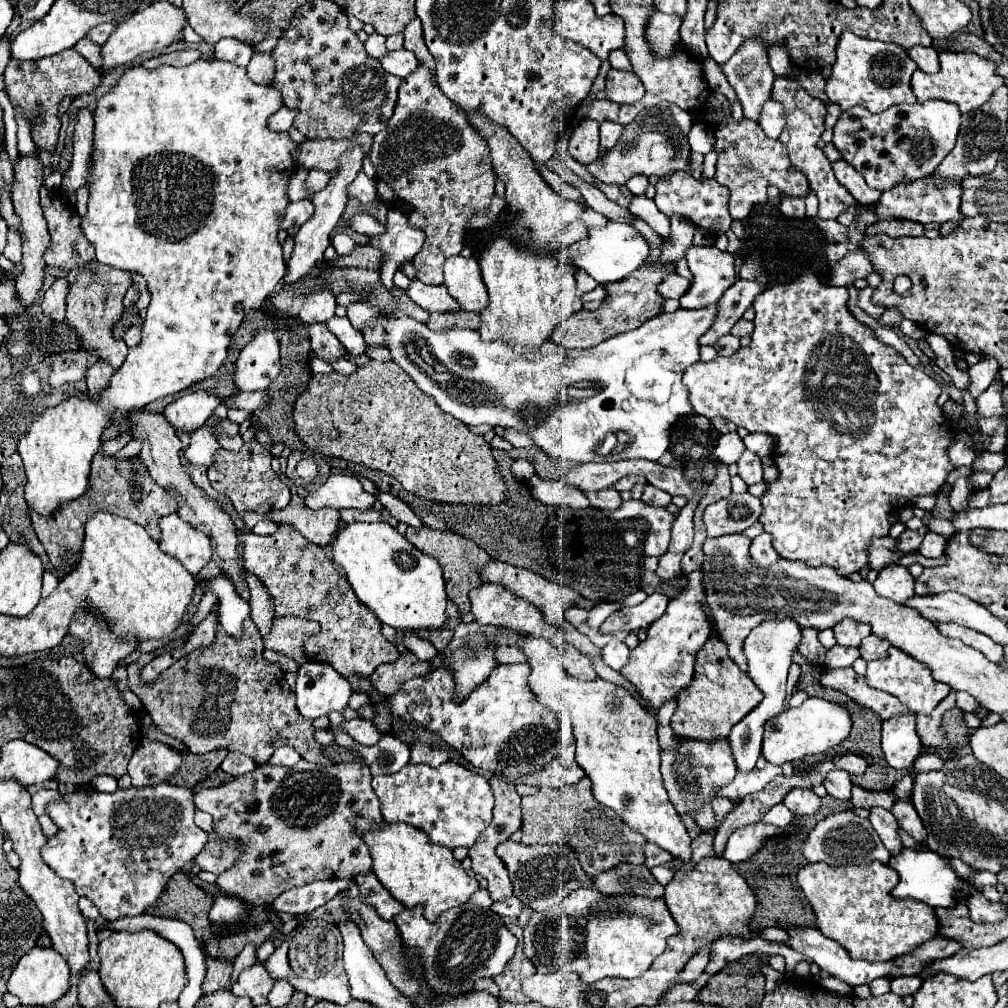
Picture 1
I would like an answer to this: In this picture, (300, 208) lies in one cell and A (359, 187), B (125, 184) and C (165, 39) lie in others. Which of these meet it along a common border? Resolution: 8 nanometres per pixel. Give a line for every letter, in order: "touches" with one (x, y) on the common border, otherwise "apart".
A: apart
B: touches (282, 214)
C: apart

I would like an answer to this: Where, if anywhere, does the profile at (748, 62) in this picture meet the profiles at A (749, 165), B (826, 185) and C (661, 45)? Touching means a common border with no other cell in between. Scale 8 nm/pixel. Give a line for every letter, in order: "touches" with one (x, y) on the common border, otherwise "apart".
A: touches (751, 119)
B: touches (772, 86)
C: apart

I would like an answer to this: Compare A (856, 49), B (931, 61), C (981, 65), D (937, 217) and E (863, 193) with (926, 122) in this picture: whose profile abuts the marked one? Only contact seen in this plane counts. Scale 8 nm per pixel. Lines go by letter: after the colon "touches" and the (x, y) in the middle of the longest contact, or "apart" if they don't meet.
A: touches (881, 111)
B: apart
C: touches (944, 101)
D: touches (905, 181)
E: touches (861, 174)

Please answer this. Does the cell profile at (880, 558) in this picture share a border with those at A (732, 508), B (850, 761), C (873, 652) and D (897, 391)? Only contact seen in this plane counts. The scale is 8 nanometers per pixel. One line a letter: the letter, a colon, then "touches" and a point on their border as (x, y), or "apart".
A: apart
B: apart
C: apart
D: touches (871, 543)

